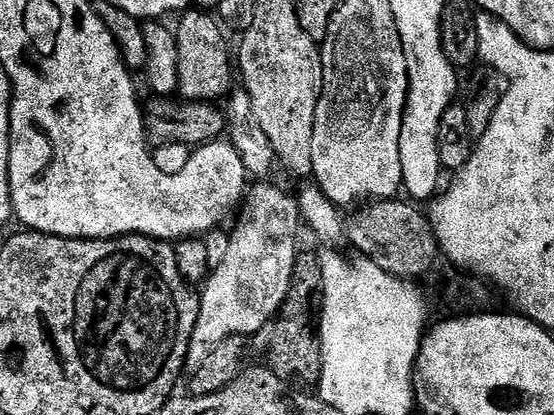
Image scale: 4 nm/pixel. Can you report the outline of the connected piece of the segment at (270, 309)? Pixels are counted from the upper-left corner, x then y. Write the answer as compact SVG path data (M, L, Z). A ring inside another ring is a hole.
M267 181L256 183L259 184L248 190L238 212L239 224L230 232L229 253L202 284L199 316L185 347L188 372L201 369L201 364L221 341L234 335L254 337L264 330L282 311L291 288L297 254L295 238L299 235L299 227L301 231L297 199L294 194L286 195L279 187L270 187Z

